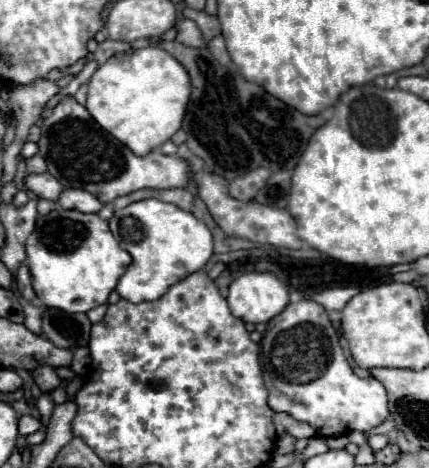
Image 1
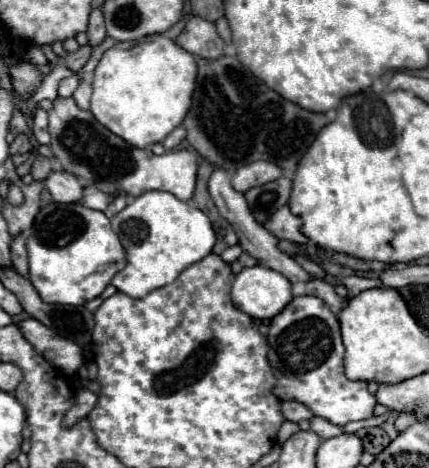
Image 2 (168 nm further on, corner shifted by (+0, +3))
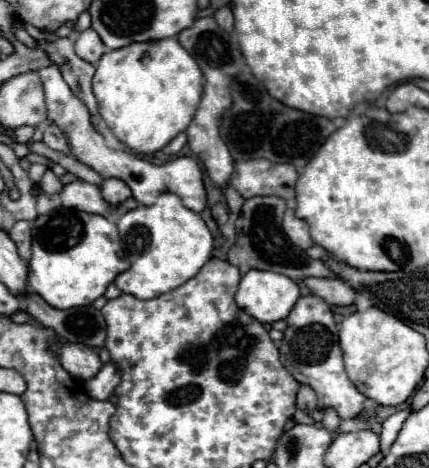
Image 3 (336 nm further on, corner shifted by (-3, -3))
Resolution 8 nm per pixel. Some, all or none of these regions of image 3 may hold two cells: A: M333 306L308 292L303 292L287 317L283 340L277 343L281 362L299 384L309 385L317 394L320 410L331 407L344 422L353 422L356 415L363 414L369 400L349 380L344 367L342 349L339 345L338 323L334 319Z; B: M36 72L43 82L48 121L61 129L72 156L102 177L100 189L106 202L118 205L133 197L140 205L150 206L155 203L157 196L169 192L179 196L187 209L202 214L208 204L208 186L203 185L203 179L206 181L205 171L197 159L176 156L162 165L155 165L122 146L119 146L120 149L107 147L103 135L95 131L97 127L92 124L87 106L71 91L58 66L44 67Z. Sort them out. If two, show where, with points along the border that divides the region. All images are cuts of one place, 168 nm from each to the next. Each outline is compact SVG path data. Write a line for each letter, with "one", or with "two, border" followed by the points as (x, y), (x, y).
A: one
B: two, border (102, 178), (120, 178), (129, 187), (132, 196)

